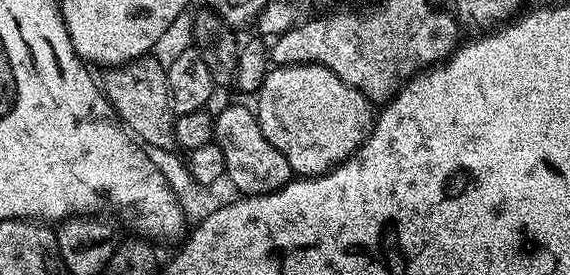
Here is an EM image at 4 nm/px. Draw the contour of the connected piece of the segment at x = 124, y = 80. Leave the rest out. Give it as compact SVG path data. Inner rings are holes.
M154 58L134 59L120 67L109 68L103 74L106 76L101 76L100 86L117 111L119 120L143 144L151 143L154 147L173 148L175 146L174 120L176 116L170 102L170 86L166 76L166 67L160 60Z

